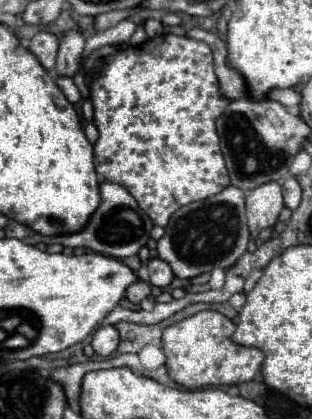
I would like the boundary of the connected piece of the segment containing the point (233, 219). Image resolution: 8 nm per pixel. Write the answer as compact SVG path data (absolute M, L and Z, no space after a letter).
M228 186L216 196L210 196L202 202L192 202L182 206L172 214L166 234L158 240L158 256L170 264L176 278L194 278L204 272L212 272L214 268L230 268L248 246L248 224L244 212L246 194Z

